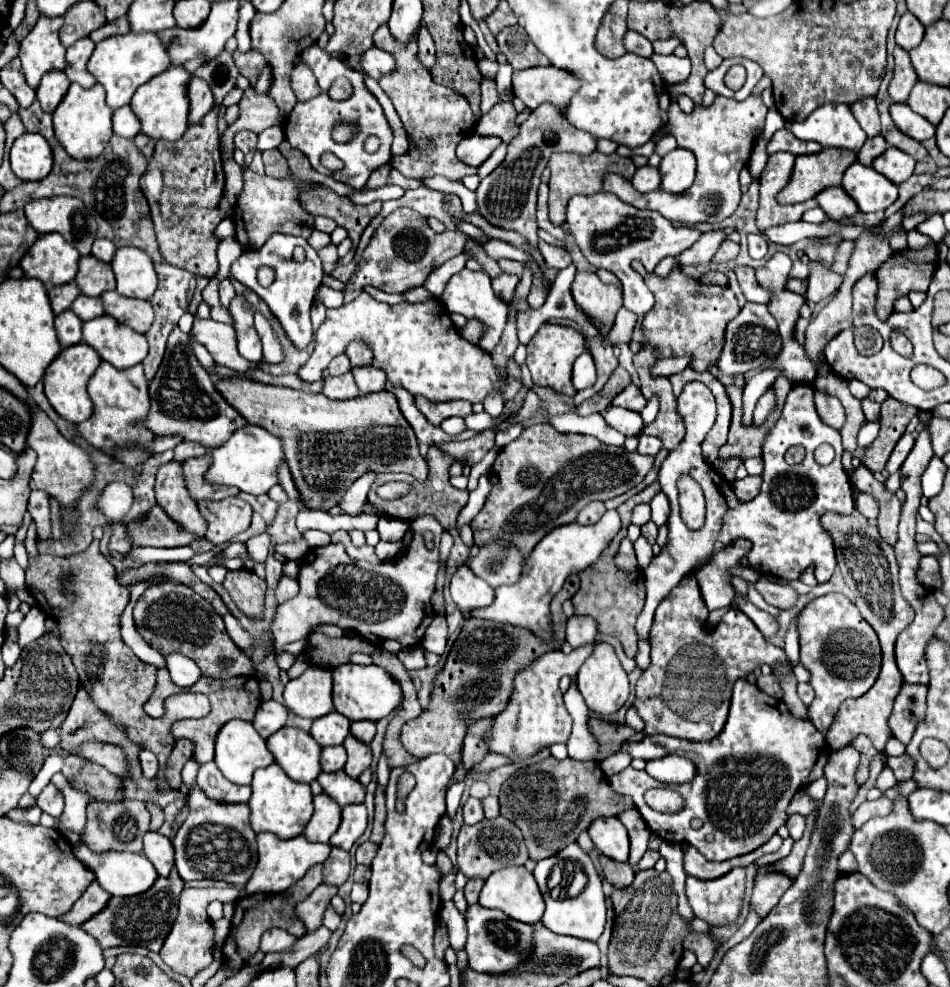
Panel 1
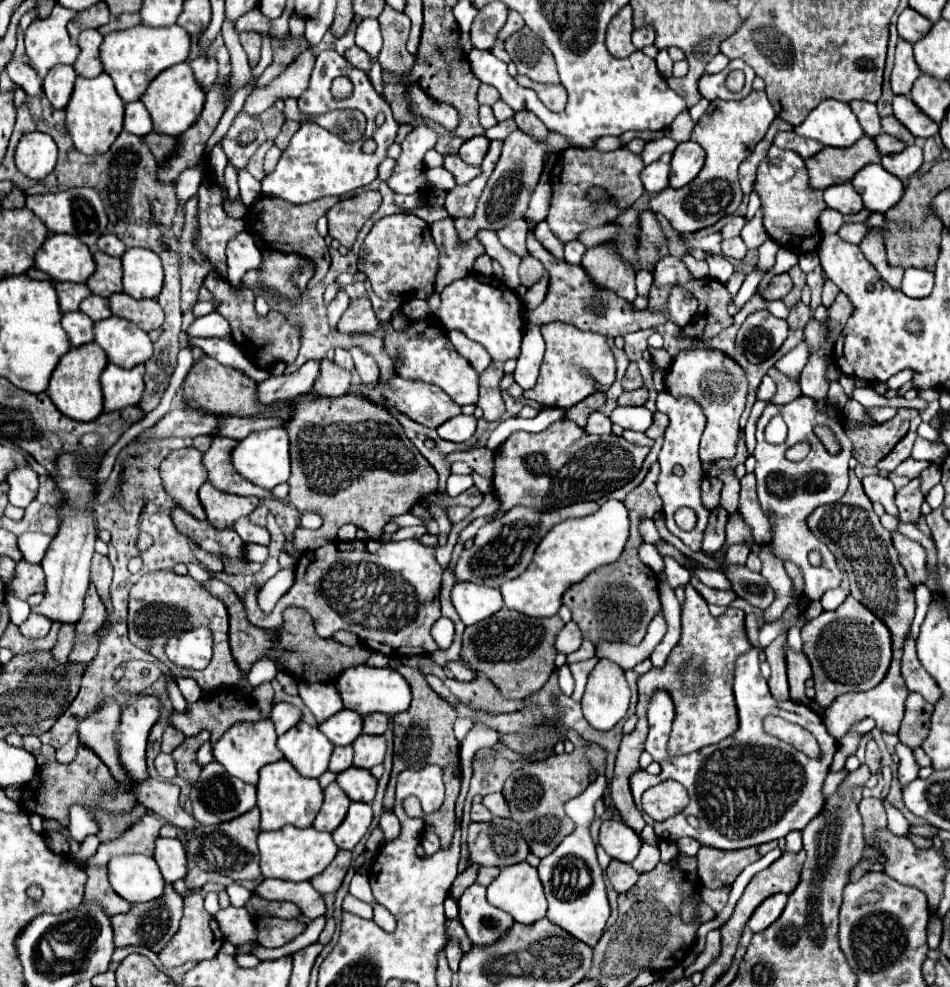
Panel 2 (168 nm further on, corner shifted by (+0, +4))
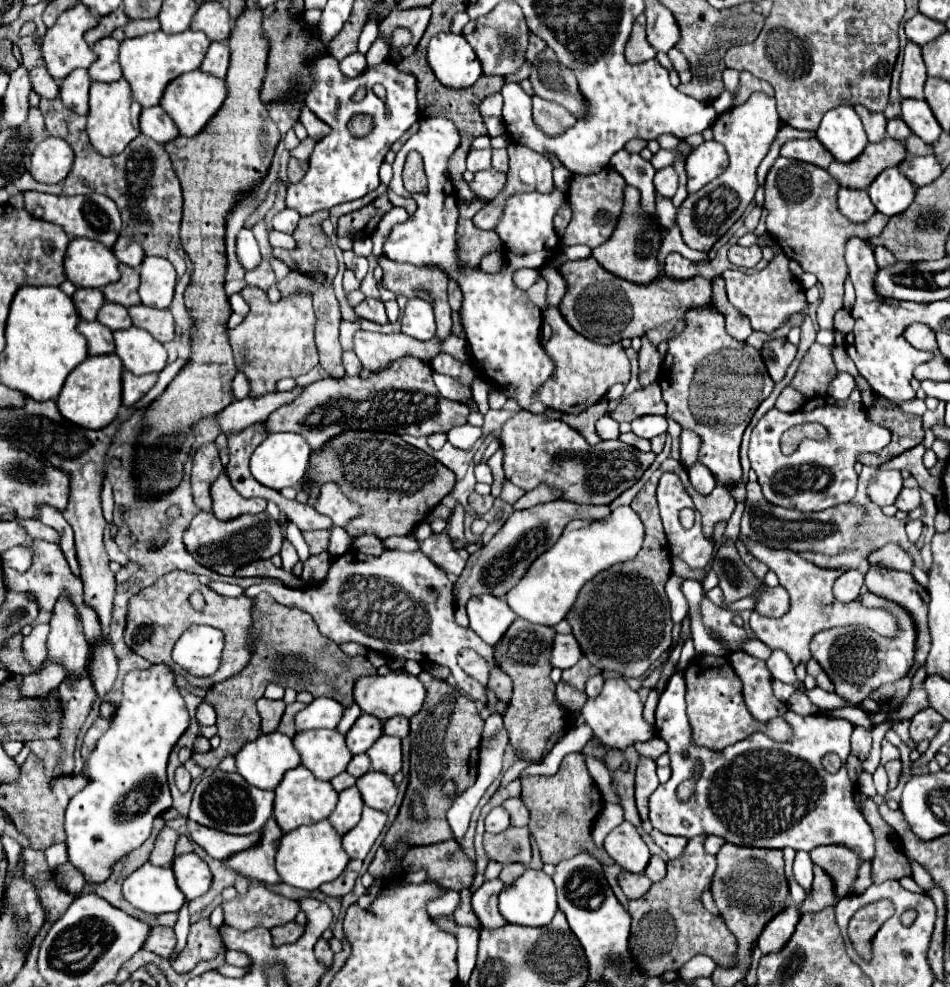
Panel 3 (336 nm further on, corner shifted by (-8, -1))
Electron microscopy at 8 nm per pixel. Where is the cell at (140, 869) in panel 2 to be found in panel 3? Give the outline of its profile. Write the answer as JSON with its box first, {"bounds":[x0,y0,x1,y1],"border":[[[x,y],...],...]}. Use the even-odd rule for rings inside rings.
{"bounds":[123,862,185,914],"border":[[[151,862],[143,864],[143,868],[135,870],[123,882],[123,896],[131,906],[149,914],[179,912],[185,904],[185,896],[177,888],[173,870],[153,866]]]}

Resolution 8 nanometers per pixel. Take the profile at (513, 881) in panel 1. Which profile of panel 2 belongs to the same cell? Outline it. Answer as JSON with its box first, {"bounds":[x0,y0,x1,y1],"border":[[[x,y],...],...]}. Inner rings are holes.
{"bounds":[487,861,547,925],"border":[[[527,861],[503,867],[487,887],[487,901],[525,925],[543,919],[547,913],[547,901],[537,869]]]}

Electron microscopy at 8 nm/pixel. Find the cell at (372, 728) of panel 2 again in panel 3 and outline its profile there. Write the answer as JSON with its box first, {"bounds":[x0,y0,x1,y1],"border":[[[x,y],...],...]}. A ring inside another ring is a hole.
{"bounds":[383,716,409,738],"border":[[[395,716],[385,720],[383,724],[383,732],[389,736],[397,736],[397,738],[405,738],[409,734],[409,718],[405,716]]]}

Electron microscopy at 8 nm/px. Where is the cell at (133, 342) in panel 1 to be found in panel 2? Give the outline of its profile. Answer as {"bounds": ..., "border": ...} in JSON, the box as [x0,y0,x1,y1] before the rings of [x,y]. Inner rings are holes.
{"bounds":[93,315,153,369],"border":[[[111,315],[109,319],[97,321],[93,325],[93,333],[95,343],[107,353],[109,363],[117,367],[133,369],[153,355],[149,335],[127,319]]]}

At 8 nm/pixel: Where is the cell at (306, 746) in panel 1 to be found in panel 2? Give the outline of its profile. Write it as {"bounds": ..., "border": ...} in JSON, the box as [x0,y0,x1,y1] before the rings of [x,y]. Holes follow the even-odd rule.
{"bounds":[277,721,333,777],"border":[[[303,721],[291,727],[287,733],[279,735],[277,747],[303,777],[323,775],[333,753],[329,739],[317,727],[311,727]]]}

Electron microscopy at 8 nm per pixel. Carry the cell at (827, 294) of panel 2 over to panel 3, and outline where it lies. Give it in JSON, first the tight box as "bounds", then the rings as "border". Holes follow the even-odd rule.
{"bounds":[835,310,853,334],"border":[[[839,310],[835,314],[835,330],[839,330],[841,334],[849,334],[853,330],[853,318],[847,310]]]}

